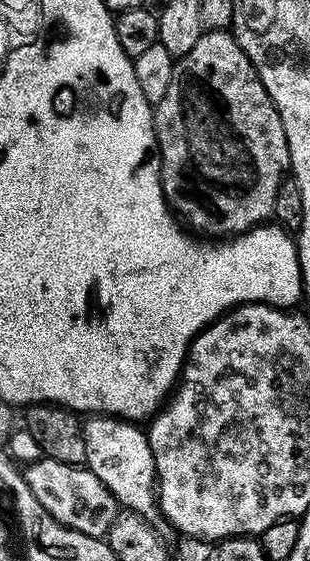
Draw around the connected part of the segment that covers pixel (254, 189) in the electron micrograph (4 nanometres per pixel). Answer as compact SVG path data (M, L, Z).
M206 30L199 37L199 41L192 46L191 51L176 62L171 85L167 87L166 96L159 103L154 104L153 131L156 133L157 139L157 156L161 161L161 184L164 187L165 199L168 200L172 210L179 211L180 218L186 224L188 224L187 222L190 223L188 226L194 232L205 237L232 237L242 235L244 231L249 231L253 227L268 224L273 219L273 206L275 205L275 197L279 193L279 185L286 179L287 172L291 167L287 133L283 129L279 109L275 109L267 89L263 89L263 81L259 77L255 65L249 60L247 53L243 53L237 38L228 30Z

